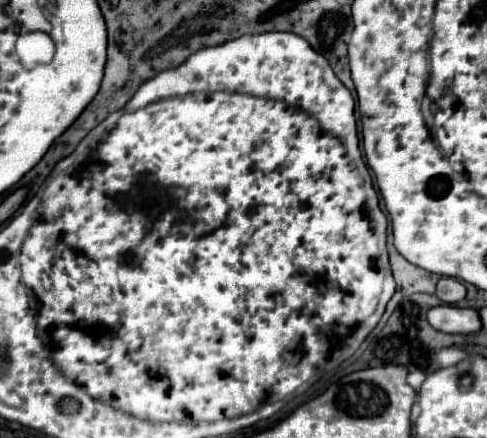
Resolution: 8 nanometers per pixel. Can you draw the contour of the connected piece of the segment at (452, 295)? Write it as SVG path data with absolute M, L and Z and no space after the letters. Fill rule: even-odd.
M440 278L436 284L436 296L444 304L454 304L466 296L466 288L462 286L462 282L454 278Z

